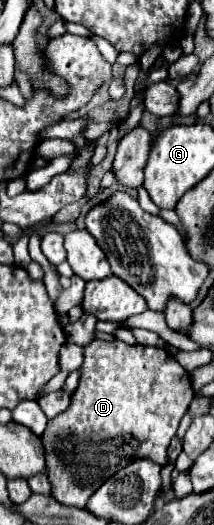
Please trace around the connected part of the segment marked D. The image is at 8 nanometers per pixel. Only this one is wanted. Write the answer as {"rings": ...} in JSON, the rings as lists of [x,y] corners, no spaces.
{"rings":[[[94,339],[88,347],[84,347],[84,363],[80,371],[82,377],[78,389],[72,395],[72,405],[64,413],[50,419],[46,431],[40,437],[46,455],[48,479],[52,483],[50,495],[58,503],[74,507],[84,507],[90,495],[104,483],[104,479],[112,477],[118,469],[136,459],[150,457],[154,463],[166,465],[170,439],[174,437],[182,415],[194,399],[190,375],[172,355],[156,347],[130,347],[122,341]]]}

